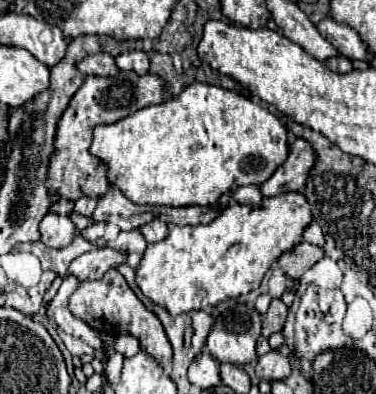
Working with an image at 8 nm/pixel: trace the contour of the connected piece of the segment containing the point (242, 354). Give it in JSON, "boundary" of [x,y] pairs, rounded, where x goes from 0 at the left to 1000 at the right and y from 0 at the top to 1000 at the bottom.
{"boundary":[[[617,769],[590,789],[548,860],[548,881],[585,921],[654,926],[681,911],[681,865],[691,855],[691,799],[644,769]]]}

